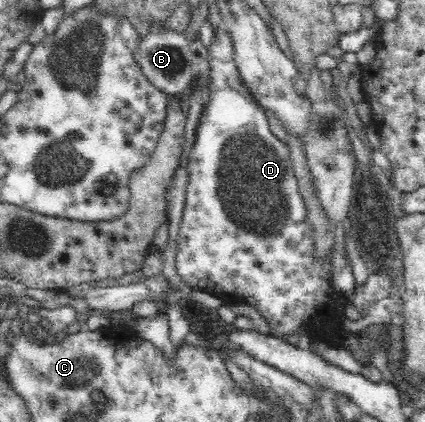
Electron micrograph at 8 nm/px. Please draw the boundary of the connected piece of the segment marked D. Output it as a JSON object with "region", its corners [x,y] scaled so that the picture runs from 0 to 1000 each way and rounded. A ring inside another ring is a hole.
{"region":[[[515,62],[504,76],[487,111],[492,185],[482,199],[489,235],[464,284],[456,334],[438,358],[440,443],[416,562],[416,647],[456,687],[496,694],[536,718],[593,723],[624,751],[633,794],[642,799],[671,810],[694,803],[704,808],[699,818],[725,822],[741,836],[751,836],[755,822],[814,822],[845,860],[878,865],[878,851],[892,836],[915,832],[915,773],[894,765],[887,784],[842,784],[833,789],[835,827],[812,818],[812,799],[824,784],[807,770],[819,763],[812,737],[826,723],[826,709],[788,675],[788,600],[798,595],[798,576],[786,571],[767,597],[751,597],[741,536],[727,521],[727,488],[694,412],[687,358],[638,310],[626,254],[600,232],[567,180],[536,73]]]}

